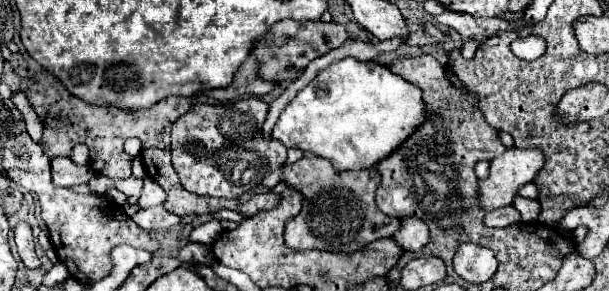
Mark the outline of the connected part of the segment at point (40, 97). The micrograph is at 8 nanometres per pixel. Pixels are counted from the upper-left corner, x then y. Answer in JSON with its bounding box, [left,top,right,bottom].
[24,72,190,178]

